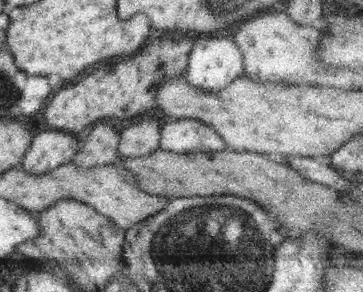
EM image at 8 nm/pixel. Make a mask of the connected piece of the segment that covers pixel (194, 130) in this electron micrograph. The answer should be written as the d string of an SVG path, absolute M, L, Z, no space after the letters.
M197 119L169 121L161 128L161 151L175 153L221 152L228 149L223 137Z

